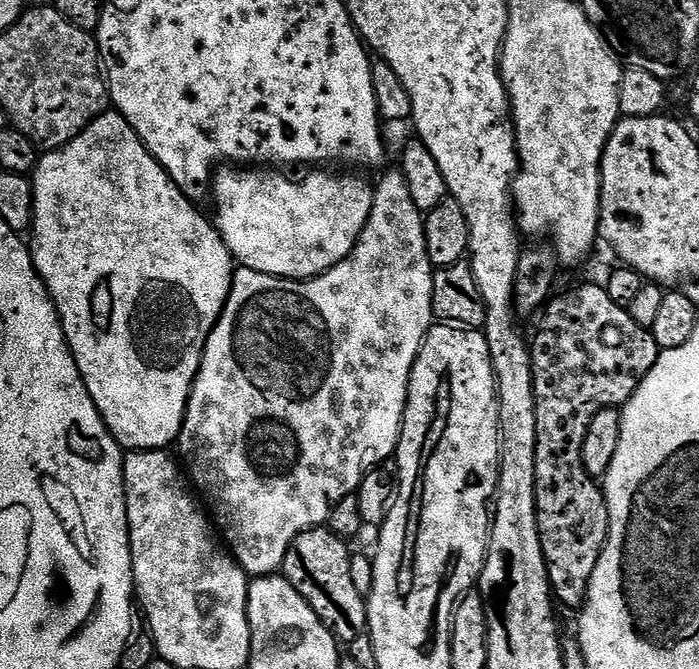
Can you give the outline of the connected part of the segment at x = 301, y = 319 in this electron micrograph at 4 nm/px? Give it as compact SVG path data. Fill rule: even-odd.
M392 170L392 172L388 172L388 173L386 173L386 174L385 174L385 176L384 176L384 177L382 177L382 178L381 178L381 180L380 180L380 185L378 185L378 186L377 186L377 185L375 185L375 188L374 188L374 191L373 191L373 194L372 194L372 209L371 209L371 210L370 210L370 218L369 218L369 219L368 219L368 221L367 221L367 222L366 222L366 226L365 226L365 227L364 227L364 229L363 229L363 230L362 230L362 234L361 234L361 235L360 235L360 237L359 237L359 238L358 238L358 242L357 242L357 243L356 243L356 245L355 245L355 246L354 246L354 250L353 250L353 251L352 251L352 253L350 253L350 254L349 254L349 256L347 256L347 258L345 258L345 259L344 259L344 261L342 261L342 263L340 263L340 264L339 264L339 265L338 265L338 266L334 266L334 267L333 267L333 268L332 268L332 269L331 269L331 270L329 270L329 271L328 271L328 272L323 272L323 273L322 273L322 275L321 275L321 276L313 276L313 277L312 277L312 279L311 279L311 280L284 280L284 279L282 279L282 277L280 277L280 276L271 276L271 275L270 275L270 274L266 274L266 273L265 273L265 272L255 272L255 271L254 271L254 270L250 270L250 269L249 269L249 268L241 268L241 267L237 267L237 268L236 268L236 269L235 269L235 271L233 271L233 274L232 274L232 289L231 289L231 290L230 290L230 294L229 294L229 295L228 295L228 301L227 301L227 302L226 302L226 303L225 303L225 304L224 304L224 309L223 309L223 310L222 310L222 314L221 314L221 315L220 315L220 320L219 320L219 322L217 322L217 324L216 324L216 325L215 325L215 326L214 326L214 330L213 330L213 331L212 331L212 333L210 333L210 335L208 335L208 341L207 341L207 342L206 342L206 346L205 346L205 347L204 347L204 357L203 357L203 358L202 358L202 362L201 362L201 363L200 363L200 373L199 373L199 374L197 374L197 376L196 376L196 381L195 381L195 382L194 382L194 383L192 383L192 393L191 393L191 394L190 394L190 398L189 398L189 399L188 399L188 412L187 412L187 413L186 413L186 415L185 415L185 416L184 416L184 425L183 425L183 426L182 426L182 430L181 430L181 431L180 431L180 439L179 439L179 441L178 441L178 449L179 449L179 448L180 448L180 456L181 456L181 457L180 457L180 456L179 456L179 459L180 459L180 460L181 460L181 461L182 461L182 464L183 464L183 460L182 460L182 459L184 459L184 464L185 464L185 465L184 465L184 464L183 464L183 467L184 467L184 468L185 468L185 469L186 469L186 472L187 472L187 468L186 468L186 467L188 467L188 472L189 472L189 474L190 474L190 475L192 475L192 480L193 480L193 482L194 482L194 483L196 483L196 488L197 488L197 489L196 489L196 488L195 488L195 491L196 491L196 492L197 492L197 493L199 493L199 495L200 495L200 496L201 496L201 497L202 497L202 500L203 500L203 496L202 496L202 495L204 495L204 500L205 500L205 501L204 501L204 500L203 500L203 503L204 503L204 504L205 504L205 505L207 505L207 507L208 507L208 508L209 508L209 509L210 509L210 516L211 516L211 519L212 519L212 520L213 520L213 521L214 521L214 524L215 524L215 527L216 527L216 528L217 528L217 529L218 529L218 532L219 532L219 535L220 535L220 536L221 536L221 537L222 537L222 540L223 540L223 543L224 543L224 544L225 544L225 545L226 545L226 548L227 548L227 551L228 551L228 552L229 552L229 553L231 553L231 555L232 555L232 556L233 556L233 557L234 557L234 559L235 559L235 561L236 561L236 563L237 563L237 564L239 564L239 565L240 565L240 567L241 567L241 568L243 568L243 569L244 569L244 571L245 571L245 572L247 572L247 573L248 573L248 575L249 575L249 577L252 577L252 578L255 578L255 577L257 577L257 576L270 576L270 575L273 575L273 574L276 574L276 573L279 573L279 572L280 572L280 571L281 571L281 569L283 569L283 566L284 566L284 559L285 559L285 558L286 558L286 554L287 554L287 553L288 553L288 551L289 551L289 550L290 550L290 546L291 546L291 545L292 545L292 543L293 543L293 542L294 542L294 541L295 541L295 540L296 540L296 539L297 539L297 538L298 538L298 537L299 537L299 536L301 536L301 535L302 535L302 533L303 533L303 532L308 532L308 531L310 531L310 529L312 529L312 528L314 528L314 527L317 527L317 526L320 526L320 525L323 525L323 524L324 524L324 523L325 523L325 521L327 521L327 518L328 518L328 516L329 516L329 515L330 515L330 514L331 514L331 512L332 512L332 506L333 506L333 504L337 504L337 502L338 502L338 501L340 501L340 500L341 500L341 499L342 499L342 498L346 498L346 497L347 497L347 496L350 496L350 495L353 495L353 493L355 493L355 492L356 492L356 491L357 491L357 489L359 489L359 487L360 487L360 483L361 483L361 482L363 482L363 481L364 481L364 476L365 476L365 475L366 475L366 474L367 474L367 473L368 473L368 471L370 471L370 470L371 470L371 469L372 469L372 468L375 468L375 467L376 467L376 465L377 465L377 464L383 464L383 463L384 463L384 461L385 461L385 460L391 460L391 459L393 459L393 457L395 457L395 454L396 454L396 447L397 447L397 446L398 446L398 442L399 442L399 441L400 441L400 423L402 423L402 421L404 421L404 407L405 407L405 406L406 406L406 402L407 402L407 401L408 401L408 383L409 383L409 382L410 382L410 374L411 374L411 373L412 373L412 367L413 367L413 366L414 366L414 362L415 362L415 361L416 361L416 359L417 359L417 358L418 358L418 354L419 354L419 353L420 353L420 347L422 347L422 346L423 346L423 344L424 344L424 339L426 339L426 337L427 337L427 336L428 336L428 329L429 329L429 328L431 328L431 327L433 327L433 324L434 324L434 317L433 317L433 315L432 315L432 273L433 273L433 271L434 271L434 269L433 269L433 267L432 267L432 263L431 263L431 262L430 262L430 258L429 258L429 257L428 257L428 255L427 255L427 254L426 254L426 234L425 234L425 233L424 233L424 216L423 216L423 215L422 215L422 214L421 214L421 213L420 213L420 211L419 211L419 210L418 210L418 206L414 206L414 198L410 198L410 186L406 186L406 178L405 178L405 177L404 177L404 175L402 175L402 174L401 174L401 172L399 172L399 171L398 171L398 170Z

